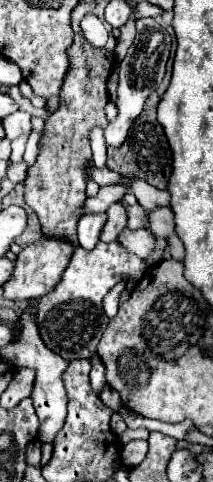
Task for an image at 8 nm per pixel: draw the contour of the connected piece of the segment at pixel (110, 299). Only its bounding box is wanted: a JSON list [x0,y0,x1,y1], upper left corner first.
[103,280,127,318]

